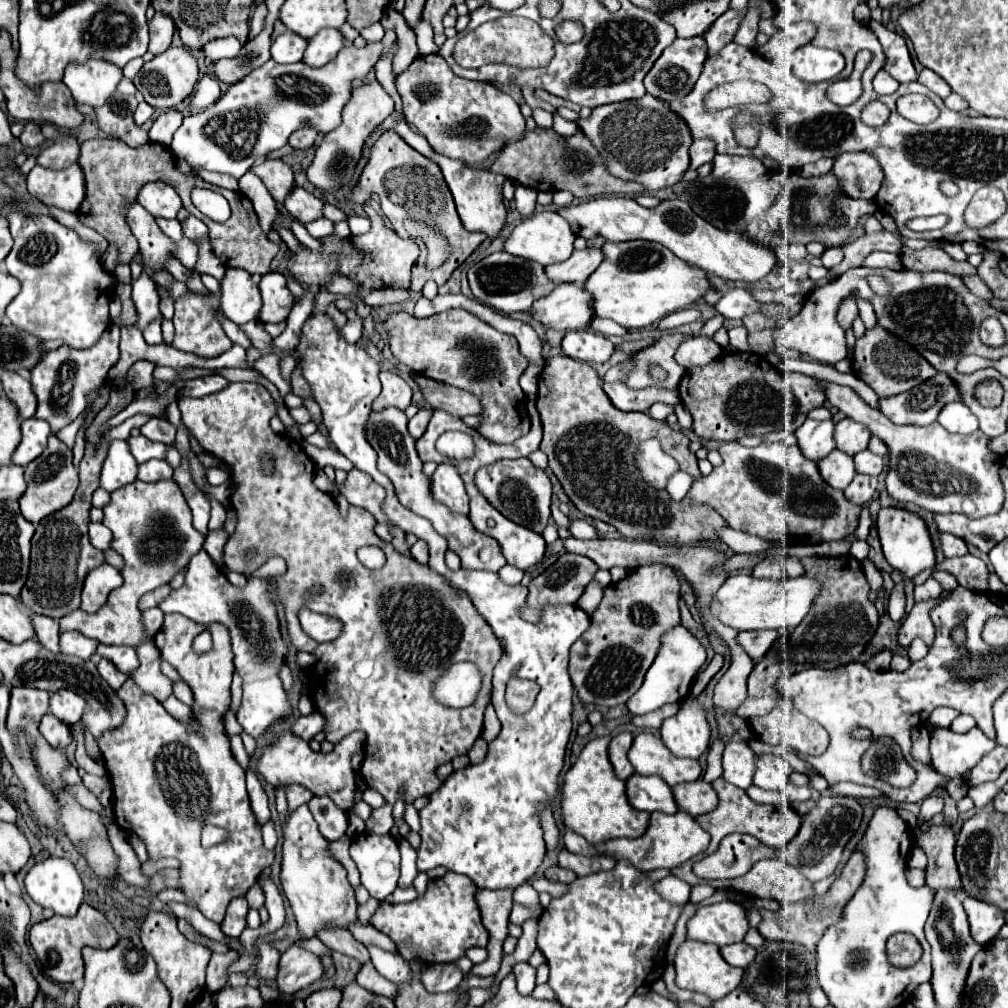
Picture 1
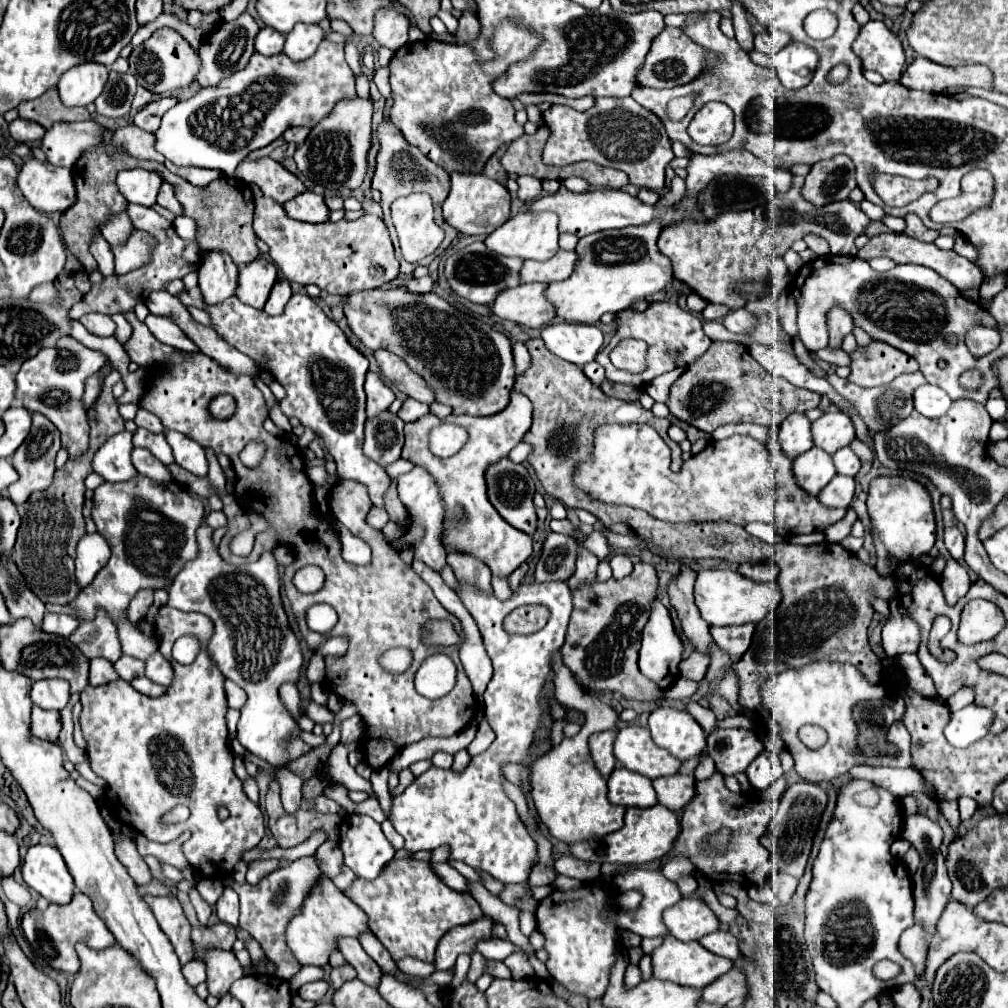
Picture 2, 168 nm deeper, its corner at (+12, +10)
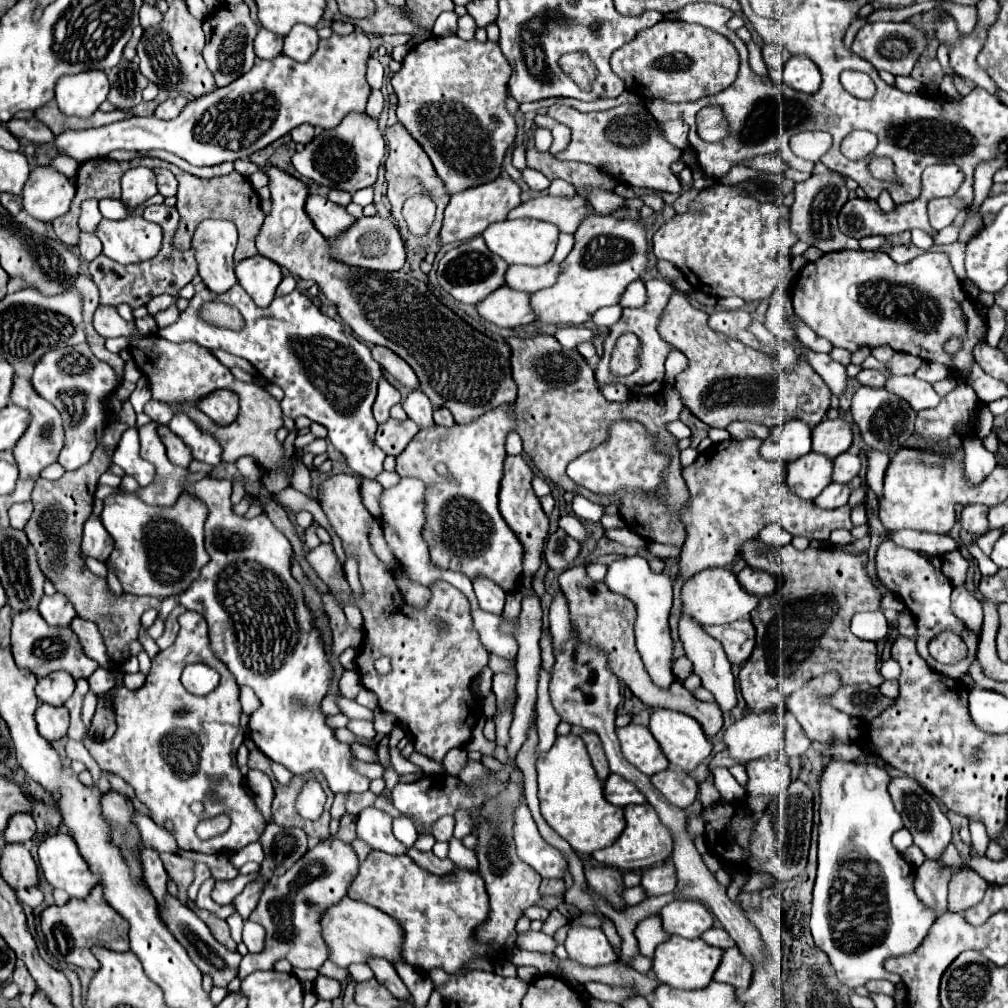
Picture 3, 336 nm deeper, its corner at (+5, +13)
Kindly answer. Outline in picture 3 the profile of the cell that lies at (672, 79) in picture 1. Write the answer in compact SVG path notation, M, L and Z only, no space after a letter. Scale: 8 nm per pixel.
M663 20L653 28L647 28L647 32L641 32L639 36L635 36L631 44L625 44L623 48L619 48L619 52L611 56L611 68L627 84L627 90L637 94L639 98L655 96L671 102L693 102L701 96L717 94L735 82L739 72L739 54L735 46L725 36L719 36L717 32L711 32L707 28L699 28L697 24L687 24L681 20L677 22Z

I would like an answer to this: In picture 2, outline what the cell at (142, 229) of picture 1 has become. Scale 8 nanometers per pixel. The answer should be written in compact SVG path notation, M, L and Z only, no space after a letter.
M128 205L128 215L130 215L132 225L136 229L144 229L150 235L156 237L158 245L154 249L152 261L146 267L130 271L128 275L115 274L104 277L103 281L92 285L92 289L70 309L70 319L80 319L82 315L92 313L92 311L106 313L106 315L132 311L138 303L144 303L152 291L164 291L170 281L182 279L184 275L188 275L190 271L196 271L200 267L200 249L198 249L198 245L194 241L178 237L174 225L168 219L158 215L154 209L142 207L142 205Z

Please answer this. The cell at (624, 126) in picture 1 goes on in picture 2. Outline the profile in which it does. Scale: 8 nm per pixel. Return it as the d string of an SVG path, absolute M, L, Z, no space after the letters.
M600 97L596 99L596 105L584 113L566 105L552 105L542 117L550 129L550 137L542 153L542 161L546 165L564 167L578 161L594 161L598 165L624 171L636 187L654 191L664 189L664 169L674 159L672 143L662 121L652 111L638 105L632 97Z

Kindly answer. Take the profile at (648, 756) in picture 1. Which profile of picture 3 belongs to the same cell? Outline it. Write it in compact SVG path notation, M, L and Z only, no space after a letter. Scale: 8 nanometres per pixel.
M629 724L625 728L617 728L617 736L623 756L643 774L653 776L669 768L669 760L663 750L659 750L659 742L653 738L649 728Z

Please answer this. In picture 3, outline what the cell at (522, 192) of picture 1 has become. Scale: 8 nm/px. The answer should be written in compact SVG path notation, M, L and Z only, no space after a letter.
M525 168L525 170L523 170L523 180L525 180L527 186L529 186L531 190L535 190L535 192L545 192L545 190L549 188L549 184L551 184L541 172L531 170L531 168Z

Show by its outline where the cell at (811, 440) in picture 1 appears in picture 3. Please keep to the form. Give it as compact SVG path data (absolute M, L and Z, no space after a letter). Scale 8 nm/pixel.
M801 420L775 426L761 446L761 454L767 460L779 460L781 464L789 464L807 452L811 452L811 428Z

